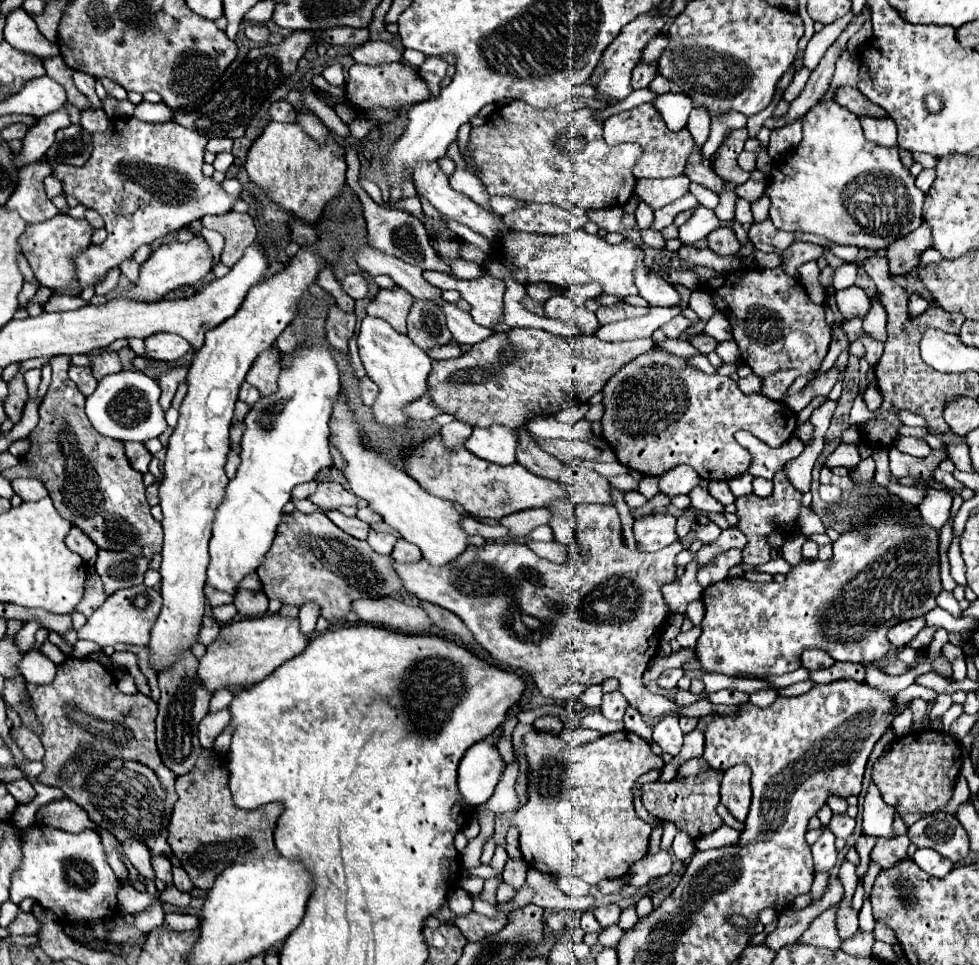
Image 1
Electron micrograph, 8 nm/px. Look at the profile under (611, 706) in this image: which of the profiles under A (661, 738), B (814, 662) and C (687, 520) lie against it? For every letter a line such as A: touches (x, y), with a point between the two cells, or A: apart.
A: apart
B: apart
C: apart

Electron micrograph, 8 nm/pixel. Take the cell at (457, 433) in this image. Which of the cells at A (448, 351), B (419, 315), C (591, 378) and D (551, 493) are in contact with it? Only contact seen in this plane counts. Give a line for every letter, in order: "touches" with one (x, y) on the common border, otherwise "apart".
A: apart
B: apart
C: touches (465, 422)
D: touches (445, 446)

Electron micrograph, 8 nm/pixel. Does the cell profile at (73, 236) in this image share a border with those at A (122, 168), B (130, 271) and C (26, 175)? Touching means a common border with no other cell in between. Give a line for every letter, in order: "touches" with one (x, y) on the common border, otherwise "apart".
A: touches (74, 268)
B: apart
C: touches (44, 219)

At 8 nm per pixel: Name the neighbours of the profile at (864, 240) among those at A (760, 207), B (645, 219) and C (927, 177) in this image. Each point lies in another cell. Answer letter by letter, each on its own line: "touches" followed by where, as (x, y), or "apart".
A: touches (770, 203)
B: apart
C: touches (917, 186)

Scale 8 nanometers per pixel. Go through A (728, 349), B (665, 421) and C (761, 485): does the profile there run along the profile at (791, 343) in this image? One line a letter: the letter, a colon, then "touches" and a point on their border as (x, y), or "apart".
A: touches (738, 348)
B: touches (769, 398)
C: apart

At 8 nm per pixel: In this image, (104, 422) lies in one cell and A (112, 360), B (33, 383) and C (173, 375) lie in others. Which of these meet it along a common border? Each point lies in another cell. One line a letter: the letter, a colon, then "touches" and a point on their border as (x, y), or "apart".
A: touches (109, 374)
B: apart
C: touches (160, 395)

